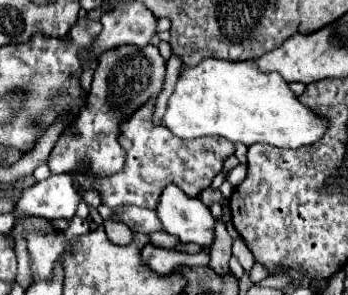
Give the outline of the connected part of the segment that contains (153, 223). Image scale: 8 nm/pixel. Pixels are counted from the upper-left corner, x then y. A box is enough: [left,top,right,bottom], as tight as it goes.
[97,206,163,234]

